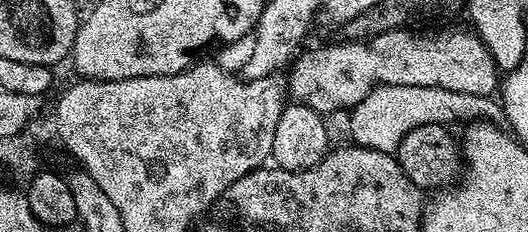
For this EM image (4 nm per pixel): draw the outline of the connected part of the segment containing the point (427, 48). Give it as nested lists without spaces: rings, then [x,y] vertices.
[[[408,27],[399,30],[391,30],[390,32],[381,32],[378,36],[372,37],[368,42],[340,42],[341,44],[329,44],[326,48],[313,48],[302,51],[300,55],[294,59],[291,67],[288,69],[287,75],[287,96],[292,103],[302,104],[305,107],[311,107],[320,114],[328,114],[327,112],[337,112],[340,108],[352,110],[359,102],[366,98],[367,94],[372,92],[373,88],[380,84],[390,84],[391,86],[429,86],[442,87],[443,90],[457,91],[459,94],[475,94],[492,97],[499,88],[499,69],[496,62],[493,61],[493,55],[489,53],[484,43],[476,31],[468,30],[464,32],[461,28],[445,28],[442,32],[417,32],[421,30],[410,30]]]

